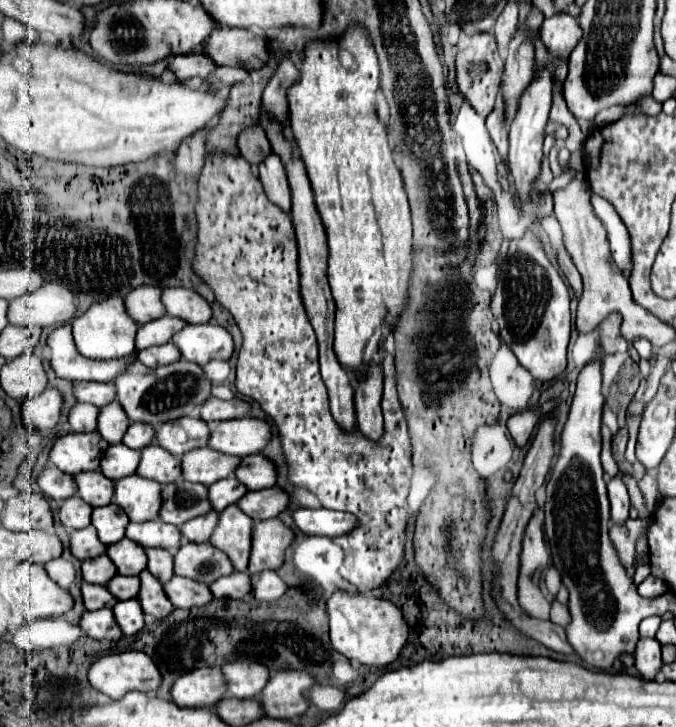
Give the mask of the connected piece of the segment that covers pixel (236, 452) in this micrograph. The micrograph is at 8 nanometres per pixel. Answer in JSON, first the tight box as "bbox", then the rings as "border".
{"bbox":[208,416,272,456],"border":[[[246,416],[212,424],[208,446],[232,456],[260,454],[272,438],[272,428],[266,420]]]}

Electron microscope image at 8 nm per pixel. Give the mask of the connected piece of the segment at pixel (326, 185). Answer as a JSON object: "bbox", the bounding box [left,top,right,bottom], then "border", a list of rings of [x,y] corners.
{"bbox":[288,26,412,374],"border":[[[360,26],[356,28],[348,28],[346,36],[342,36],[342,40],[334,40],[334,42],[310,42],[304,50],[304,62],[302,62],[302,78],[288,90],[288,102],[290,102],[290,130],[292,136],[296,138],[296,144],[302,152],[302,162],[306,164],[306,172],[310,178],[310,184],[314,188],[314,200],[316,200],[316,208],[320,212],[320,218],[326,226],[326,234],[328,234],[328,248],[330,248],[330,256],[328,256],[328,276],[330,276],[330,286],[332,286],[332,296],[336,300],[336,340],[334,340],[334,350],[338,354],[338,360],[356,374],[362,374],[368,370],[370,362],[378,356],[380,352],[380,344],[382,344],[382,332],[380,332],[380,324],[382,320],[388,320],[390,324],[394,324],[394,320],[398,318],[398,314],[402,312],[404,304],[406,304],[406,290],[408,290],[408,278],[410,278],[410,268],[412,268],[412,222],[410,222],[410,208],[408,208],[408,198],[404,192],[404,182],[400,176],[400,170],[394,164],[392,158],[392,150],[388,146],[388,134],[386,128],[380,124],[378,116],[376,116],[376,92],[378,92],[378,60],[376,60],[376,52],[370,44],[370,38],[366,34],[366,30],[362,30]]]}

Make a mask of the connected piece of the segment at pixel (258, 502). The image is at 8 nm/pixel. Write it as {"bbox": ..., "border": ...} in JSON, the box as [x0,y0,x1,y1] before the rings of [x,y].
{"bbox":[238,486,290,520],"border":[[[278,486],[248,492],[240,502],[238,508],[246,512],[254,520],[268,520],[276,518],[280,512],[284,512],[290,506],[290,494]]]}

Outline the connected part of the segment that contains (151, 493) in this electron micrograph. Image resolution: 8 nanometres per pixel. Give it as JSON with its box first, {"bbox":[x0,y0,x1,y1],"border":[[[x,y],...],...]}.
{"bbox":[114,476,160,522],"border":[[[126,476],[116,482],[114,502],[126,510],[130,522],[146,522],[158,516],[160,484],[142,476]]]}

